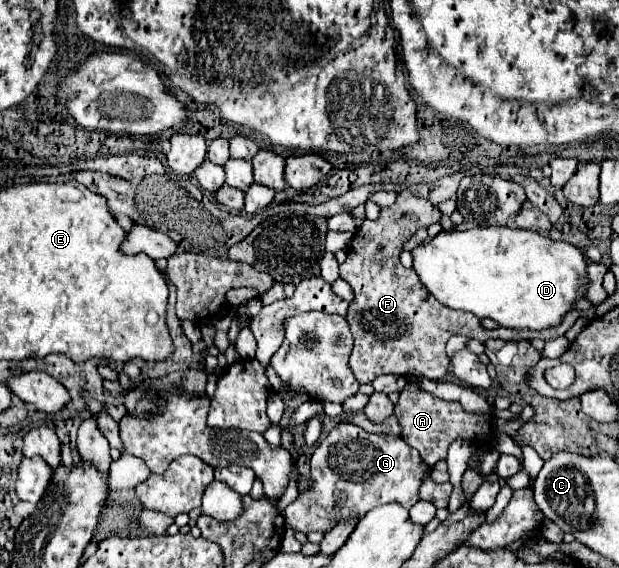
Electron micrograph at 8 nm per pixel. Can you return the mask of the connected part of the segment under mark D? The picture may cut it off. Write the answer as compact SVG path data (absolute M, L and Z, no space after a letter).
M509 227L441 231L413 251L413 271L427 291L451 309L489 317L501 327L547 329L559 325L573 303L585 297L585 255L563 241Z

